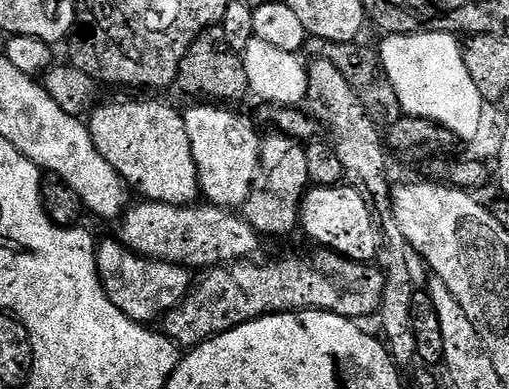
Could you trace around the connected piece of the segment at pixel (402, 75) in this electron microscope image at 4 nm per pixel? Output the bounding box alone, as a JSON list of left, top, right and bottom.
[379,32,486,143]

